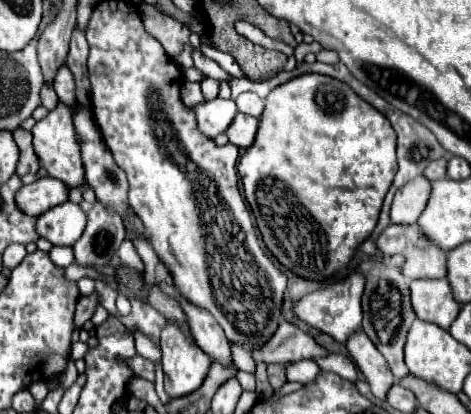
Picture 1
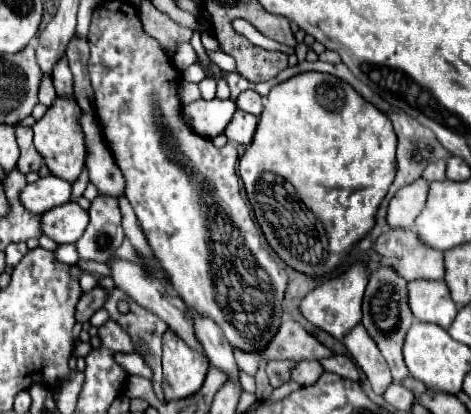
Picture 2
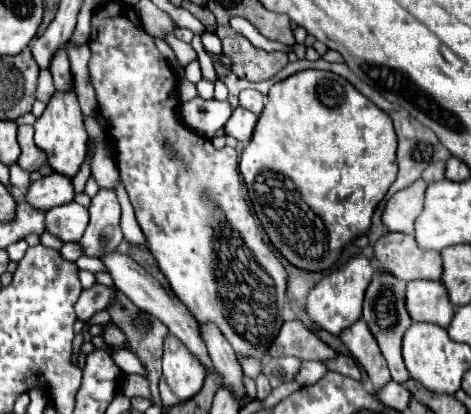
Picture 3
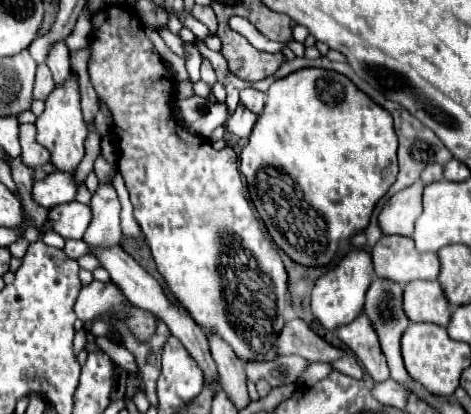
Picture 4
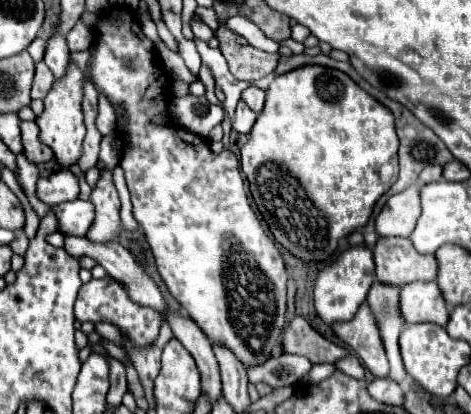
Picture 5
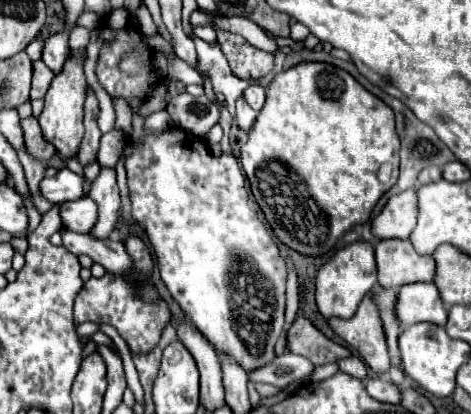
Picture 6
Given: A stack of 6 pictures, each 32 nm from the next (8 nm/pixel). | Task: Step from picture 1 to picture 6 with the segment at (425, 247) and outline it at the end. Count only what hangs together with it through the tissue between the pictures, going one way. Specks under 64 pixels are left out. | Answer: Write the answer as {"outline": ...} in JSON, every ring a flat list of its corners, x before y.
{"outline":[[380,240,374,246,378,264,378,284,382,288,400,288,410,282,432,282,434,258,420,256,410,240]]}

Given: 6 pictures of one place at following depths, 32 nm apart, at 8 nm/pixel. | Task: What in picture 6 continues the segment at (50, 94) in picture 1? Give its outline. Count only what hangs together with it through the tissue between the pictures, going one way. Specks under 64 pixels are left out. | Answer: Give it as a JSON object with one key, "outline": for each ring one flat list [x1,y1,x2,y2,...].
{"outline":[[36,60,34,62,34,76,32,76,32,92,30,92,30,98,42,98,50,86,54,78,54,72,42,62,42,60]]}

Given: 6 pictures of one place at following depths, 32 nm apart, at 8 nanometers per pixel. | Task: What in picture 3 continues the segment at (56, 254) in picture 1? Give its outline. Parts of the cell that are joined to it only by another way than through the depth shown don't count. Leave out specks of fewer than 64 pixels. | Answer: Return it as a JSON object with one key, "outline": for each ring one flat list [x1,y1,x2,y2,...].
{"outline":[[68,242,68,244,64,244,62,250,60,250,60,254,62,254,62,258,66,258,66,260,70,260,70,262,76,262,76,260,82,256,82,252,80,252,80,242]]}

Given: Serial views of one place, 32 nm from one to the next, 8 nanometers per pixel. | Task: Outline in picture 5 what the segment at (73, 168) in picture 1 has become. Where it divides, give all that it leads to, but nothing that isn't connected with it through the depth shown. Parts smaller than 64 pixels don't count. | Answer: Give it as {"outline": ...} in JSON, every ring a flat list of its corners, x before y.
{"outline":[[68,64,68,70,62,78,56,78,48,96,44,98,44,112,36,118,36,124,40,128,40,140,48,144,54,150,56,160,68,168,70,164,78,162,82,152,82,140,86,134,84,122,82,122,82,98,84,98,84,74,76,64]]}

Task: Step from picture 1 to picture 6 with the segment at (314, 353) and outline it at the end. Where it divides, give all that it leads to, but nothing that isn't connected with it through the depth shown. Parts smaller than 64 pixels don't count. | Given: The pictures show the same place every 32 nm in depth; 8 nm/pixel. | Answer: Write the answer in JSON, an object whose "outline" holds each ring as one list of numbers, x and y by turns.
{"outline":[[298,316,288,330,288,346,290,352,308,358,312,364,322,366,330,362,338,362,350,356,350,350,342,344,326,338,308,318]]}

